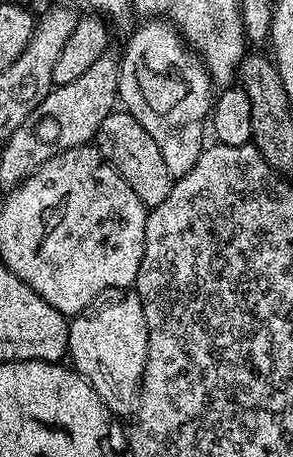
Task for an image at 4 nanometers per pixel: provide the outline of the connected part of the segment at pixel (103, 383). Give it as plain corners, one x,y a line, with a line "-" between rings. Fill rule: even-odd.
108,288
103,290
95,297
83,311
77,313
76,316
69,320
69,350
68,359
71,361
72,367
80,374
87,383
95,390
95,394
99,394
99,398
103,398
103,402
109,407
114,414
132,413
135,408
135,399
141,385
141,376
145,373
145,362
147,360
147,322
143,318
143,301
139,298
139,294
133,288

